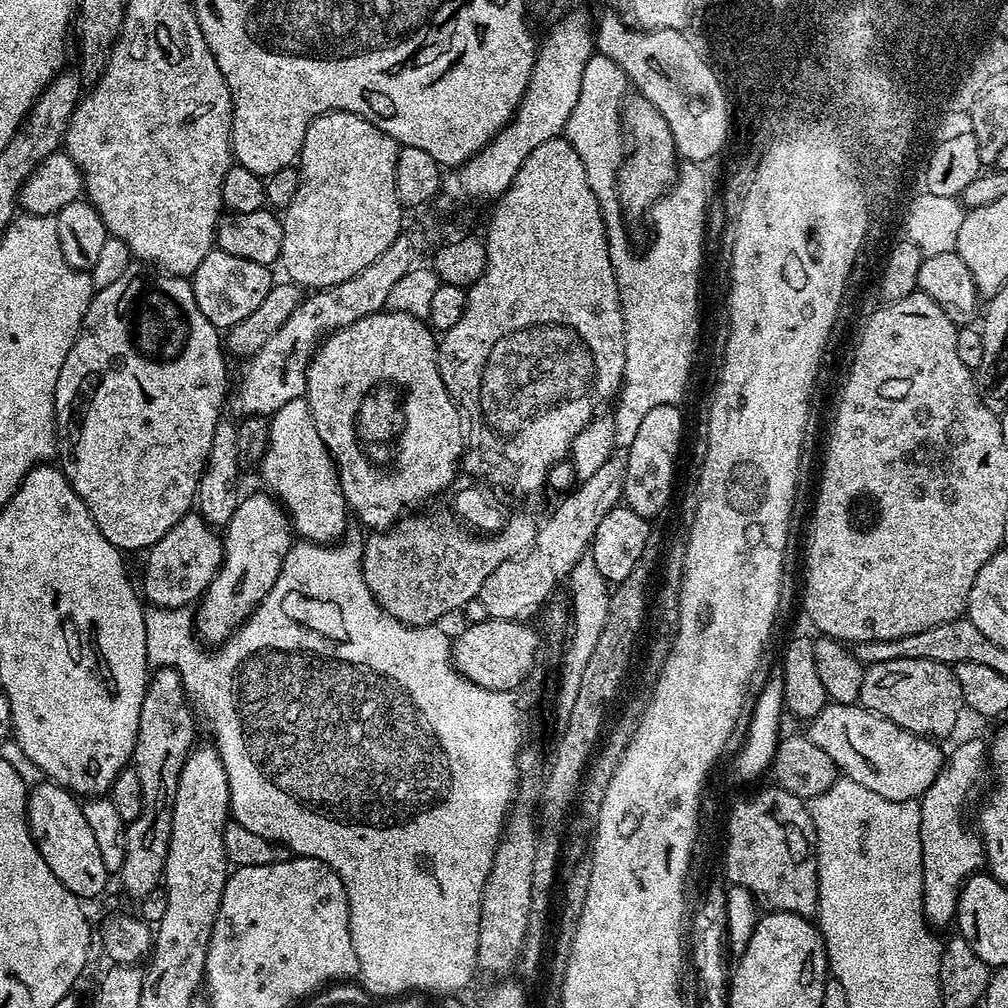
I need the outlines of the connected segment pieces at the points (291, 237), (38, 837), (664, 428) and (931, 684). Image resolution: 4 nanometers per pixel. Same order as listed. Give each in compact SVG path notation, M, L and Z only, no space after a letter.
M323 112L322 115L314 118L314 122L310 122L310 126L306 130L306 138L302 142L302 150L298 157L298 167L300 170L298 194L294 194L294 202L290 202L290 206L283 209L282 212L284 233L282 234L282 250L280 251L279 263L281 265L284 264L284 272L288 275L285 277L291 283L300 285L301 289L304 290L319 290L321 288L329 288L330 286L338 286L338 282L346 282L350 278L357 276L362 270L366 270L366 266L370 266L370 262L374 262L374 258L381 256L394 242L394 238L400 236L402 231L402 225L400 225L402 209L398 202L398 194L394 184L395 166L398 162L399 153L400 148L396 140L390 138L390 134L378 130L378 126L366 122L366 118L362 118L353 112Z
M51 782L35 785L28 794L28 829L38 846L38 854L46 858L46 866L54 870L54 878L58 878L66 890L84 902L103 894L110 873L106 870L106 862L102 862L98 842L86 823L81 801L73 793Z
M674 404L654 406L642 418L638 434L629 450L629 466L626 473L623 503L634 514L653 518L668 504L672 496L672 483L676 480L676 459L680 456L680 443L684 440L684 416Z
M898 658L867 665L859 703L898 726L929 738L950 735L960 720L960 712L965 711L962 686L958 686L955 671L942 662L922 658Z

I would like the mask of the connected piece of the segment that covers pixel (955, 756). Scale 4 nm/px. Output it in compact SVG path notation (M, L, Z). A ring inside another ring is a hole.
M964 740L951 753L947 753L938 778L930 782L930 786L919 797L920 806L920 841L922 842L922 890L924 891L924 916L933 929L941 930L951 925L956 918L956 907L960 897L960 887L969 876L986 864L984 841L979 831L968 829L968 799L984 784L984 771L990 768L990 752L980 740Z

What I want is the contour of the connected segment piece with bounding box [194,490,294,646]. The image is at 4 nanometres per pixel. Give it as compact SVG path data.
M259 490L253 496L245 495L241 499L238 510L234 510L234 518L230 518L228 527L223 529L224 561L220 563L218 574L204 591L202 599L194 612L194 632L205 645L219 646L252 615L256 605L270 594L274 582L278 582L278 574L285 571L288 552L294 543L292 521L284 505L273 498L267 491Z

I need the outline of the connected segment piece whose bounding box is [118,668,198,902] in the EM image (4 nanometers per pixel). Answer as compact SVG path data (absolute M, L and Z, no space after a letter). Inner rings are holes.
M172 668L155 669L142 698L142 714L138 714L138 738L131 759L142 781L142 814L138 814L138 818L134 818L134 822L127 824L124 829L126 858L118 873L121 886L133 896L133 901L146 898L150 890L161 887L164 879L178 778L186 758L197 743L196 724L198 720L192 705L188 703L180 675Z

